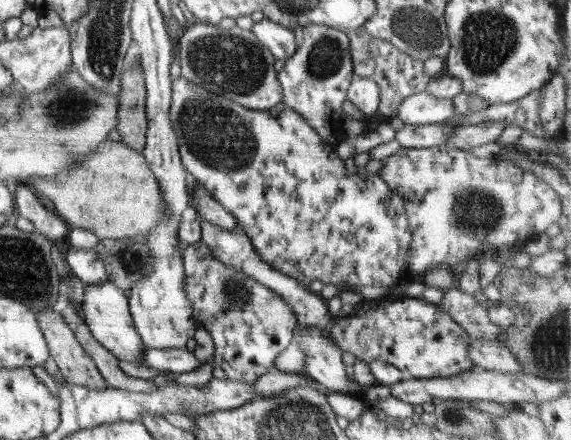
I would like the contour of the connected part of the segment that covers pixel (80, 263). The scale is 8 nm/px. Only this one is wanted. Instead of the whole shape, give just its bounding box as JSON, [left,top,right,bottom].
[65,247,107,285]

